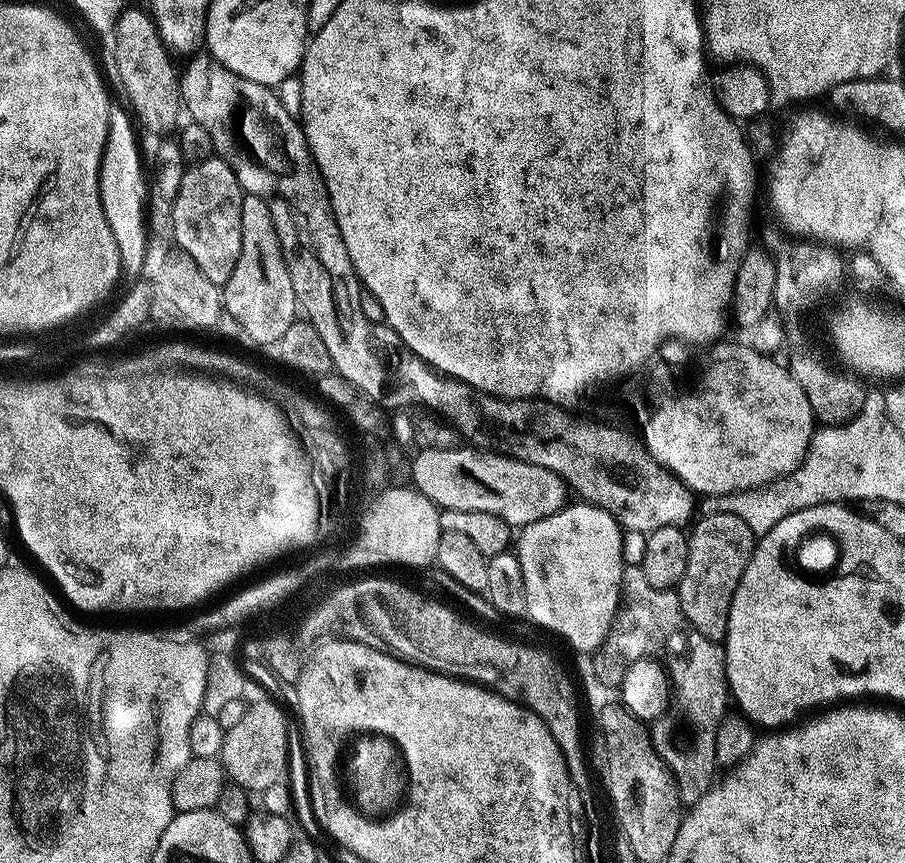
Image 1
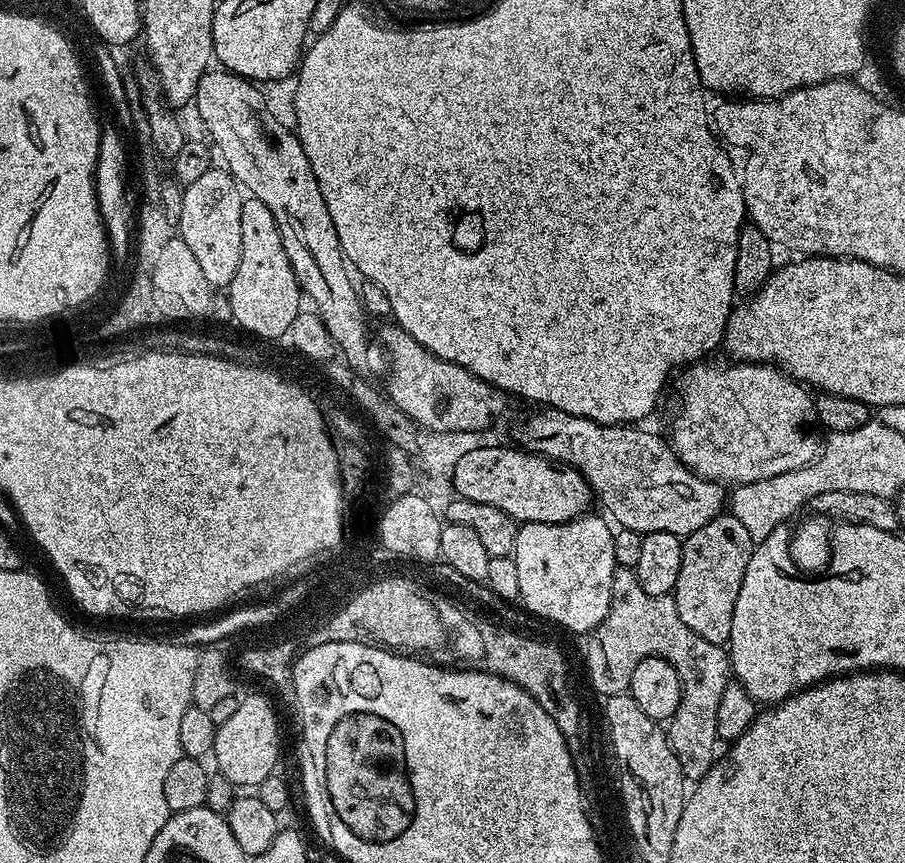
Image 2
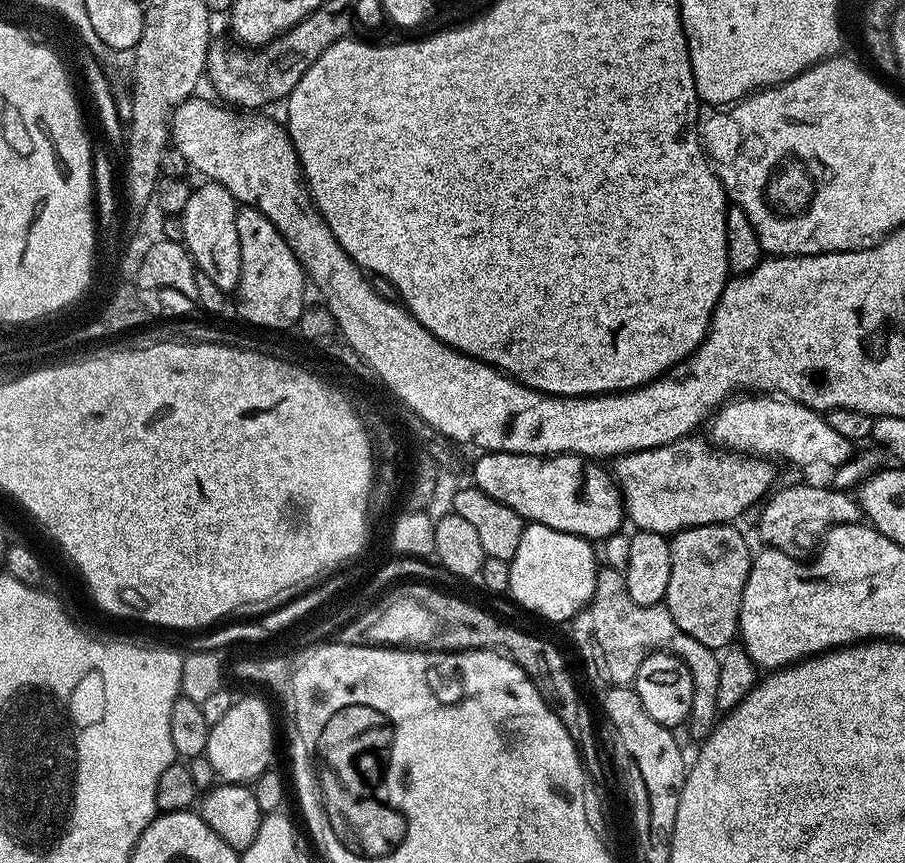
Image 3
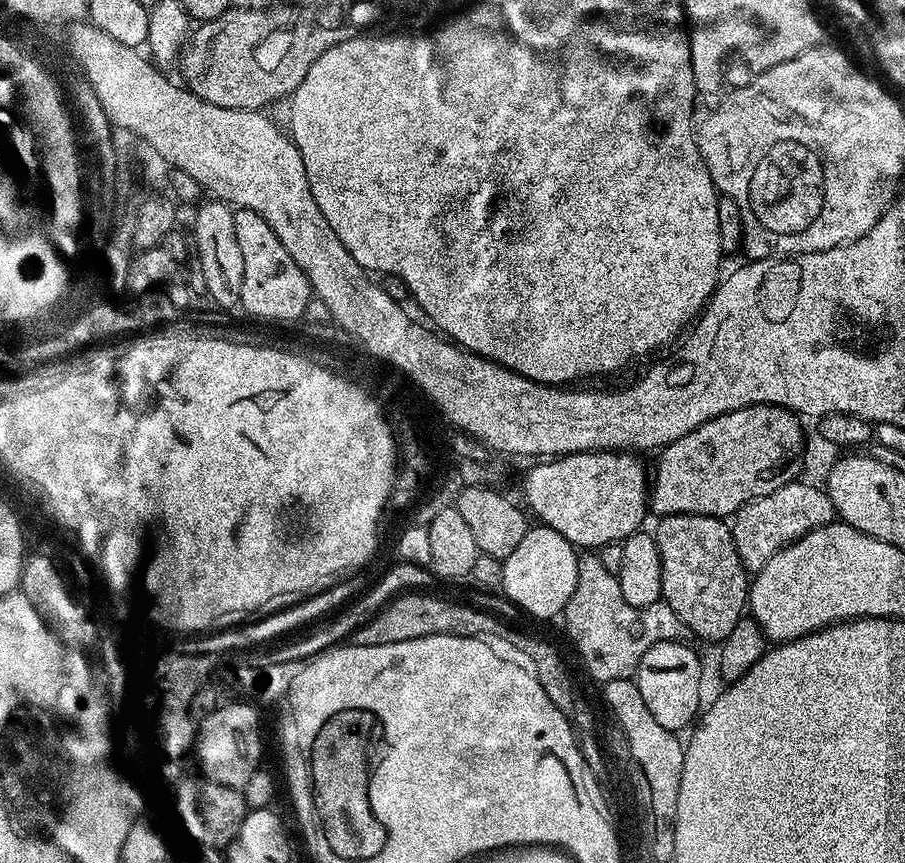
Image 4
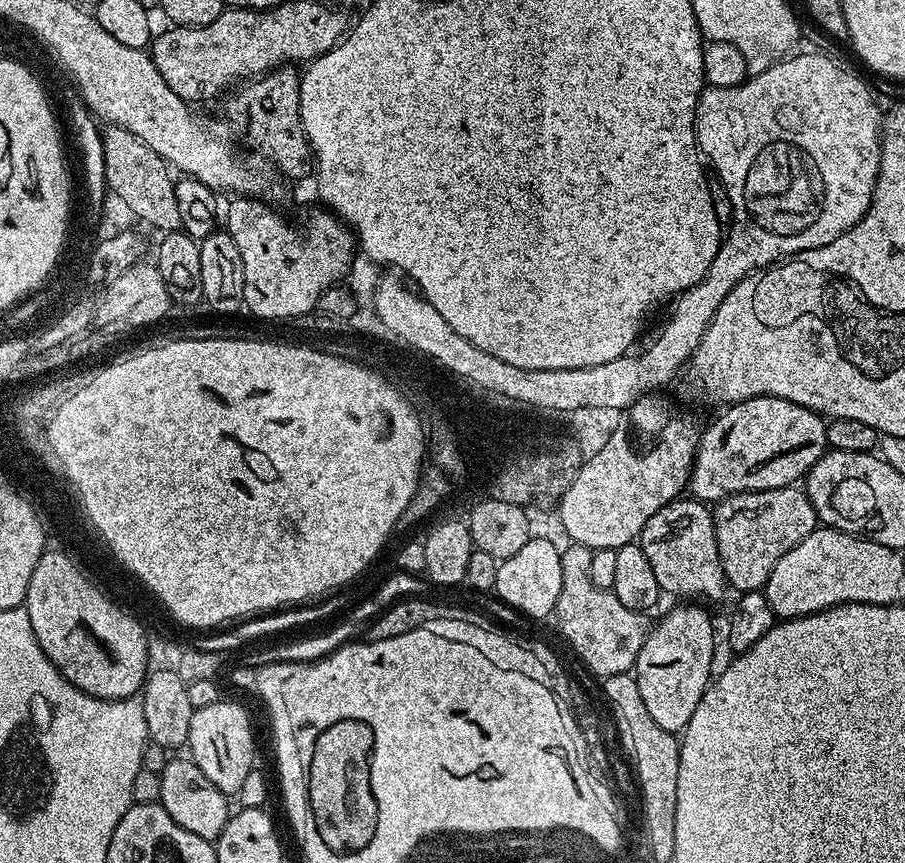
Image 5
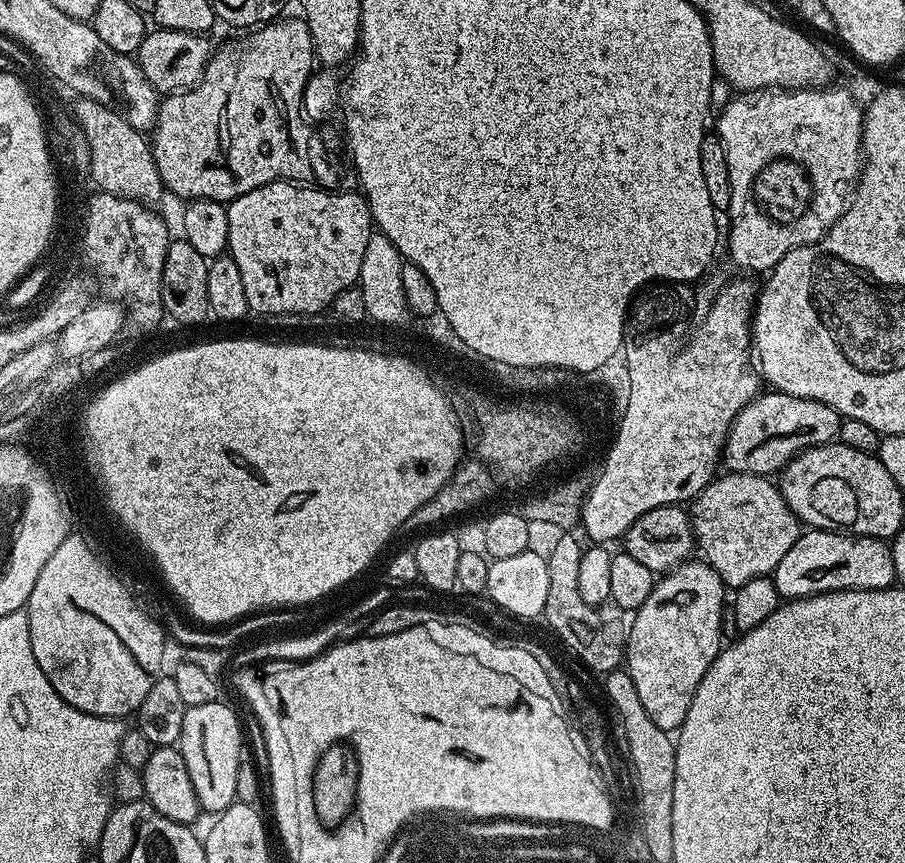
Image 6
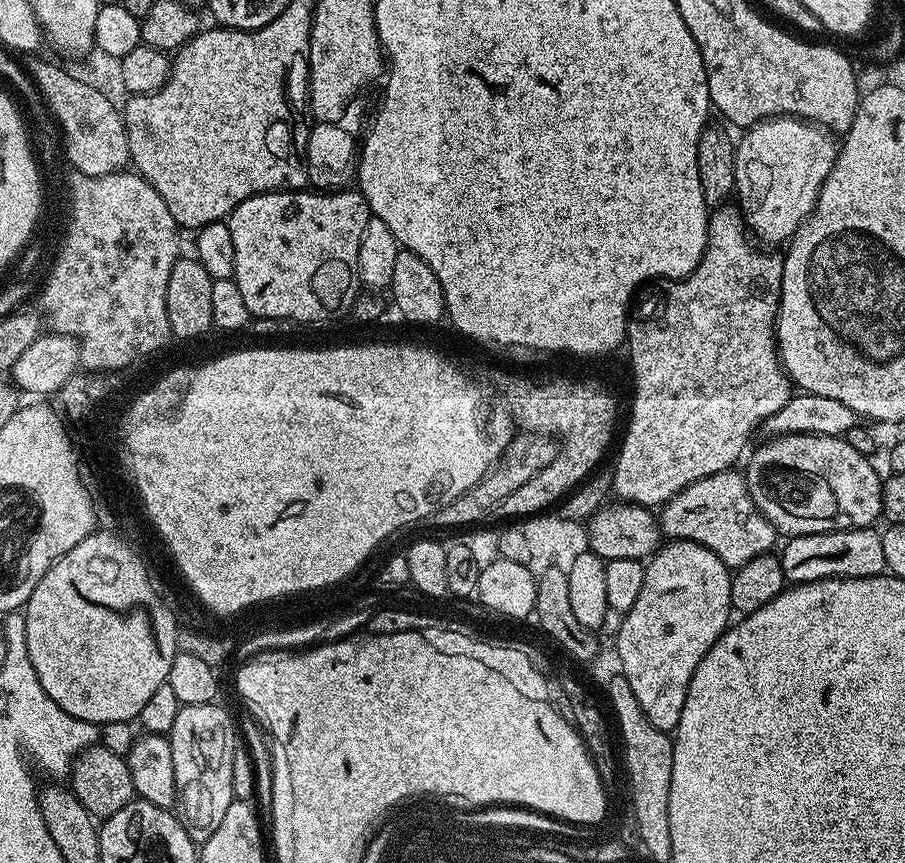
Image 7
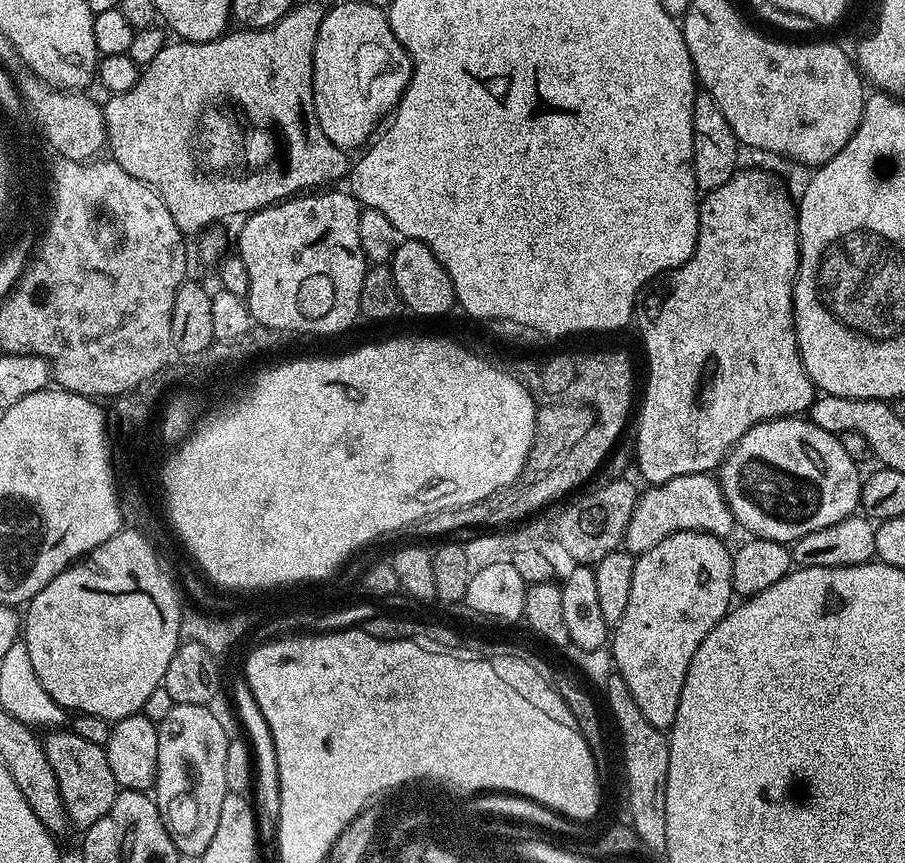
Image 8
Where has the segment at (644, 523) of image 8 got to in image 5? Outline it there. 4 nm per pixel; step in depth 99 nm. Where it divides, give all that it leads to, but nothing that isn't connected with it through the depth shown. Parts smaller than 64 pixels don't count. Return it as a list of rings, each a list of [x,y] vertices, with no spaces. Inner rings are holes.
[[[800,486],[735,492],[719,501],[712,512],[714,534],[718,538],[718,558],[722,562],[724,579],[737,588],[737,593],[758,592],[770,578],[770,570],[778,566],[778,558],[818,526],[816,511],[807,491]]]

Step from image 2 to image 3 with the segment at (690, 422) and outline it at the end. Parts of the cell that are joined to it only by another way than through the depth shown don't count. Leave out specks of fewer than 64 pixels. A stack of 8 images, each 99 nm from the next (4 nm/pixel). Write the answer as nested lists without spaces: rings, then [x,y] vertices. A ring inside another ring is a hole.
[[[744,394],[739,398],[725,401],[713,413],[708,427],[711,441],[729,452],[742,452],[745,456],[771,458],[773,461],[789,460],[792,464],[832,464],[839,466],[852,459],[853,441],[842,438],[830,426],[830,422],[821,413],[808,408],[802,402],[779,394]]]

